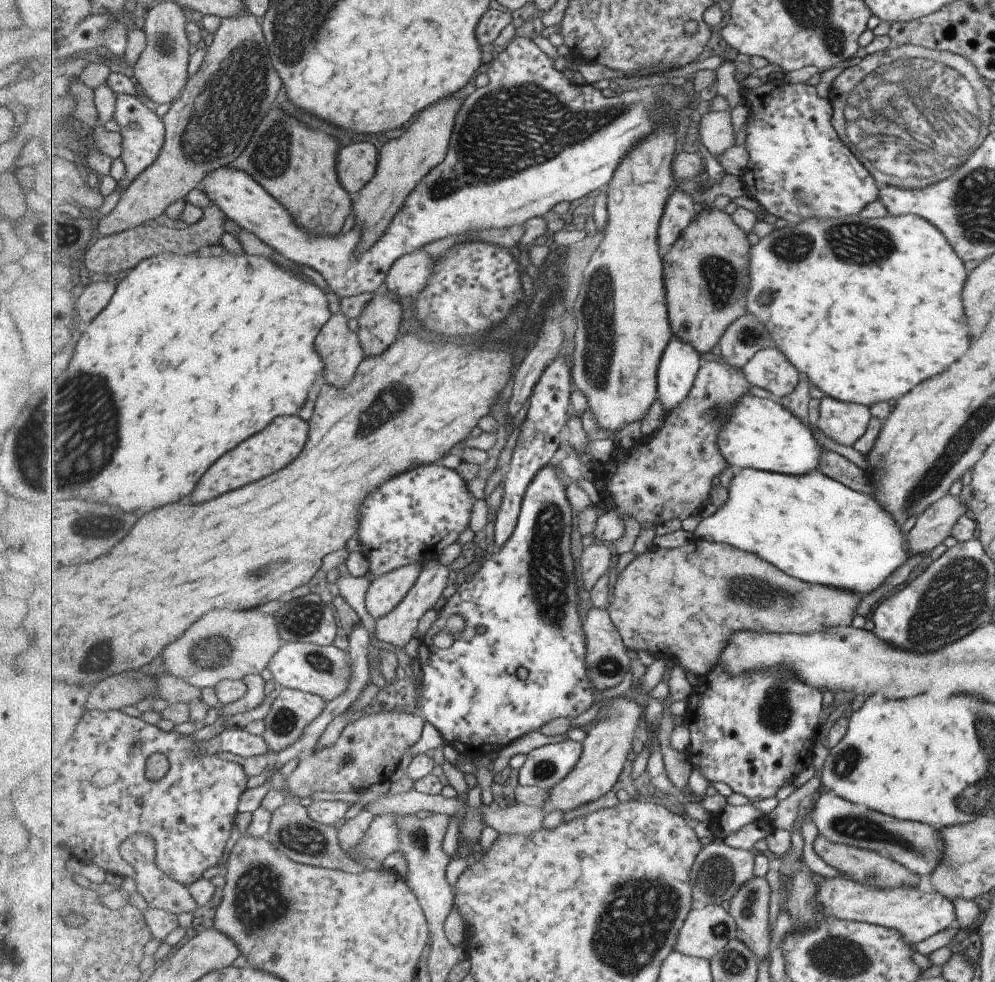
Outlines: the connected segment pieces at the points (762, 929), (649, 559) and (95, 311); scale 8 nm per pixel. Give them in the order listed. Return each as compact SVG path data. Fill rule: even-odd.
M754 877L731 900L734 918L740 924L740 940L748 945L760 962L772 956L770 904L773 888L765 877Z
M692 538L687 545L676 547L675 549L660 549L652 547L646 554L638 556L618 578L615 586L614 601L609 610L622 636L625 638L629 648L637 653L642 650L649 652L663 651L666 654L674 654L679 659L680 664L684 666L687 672L697 674L700 678L709 675L710 672L720 663L722 652L728 646L729 640L738 631L760 631L773 633L809 633L812 631L825 631L826 627L837 627L838 625L850 626L856 616L856 610L860 606L862 595L858 593L842 590L842 588L829 587L819 584L810 584L805 580L796 578L790 573L784 572L775 564L764 560L754 553L749 553L723 542L714 542L702 538Z
M99 276L82 294L77 298L77 311L85 325L89 325L102 314L102 311L112 302L117 291L116 284L107 282L106 276Z

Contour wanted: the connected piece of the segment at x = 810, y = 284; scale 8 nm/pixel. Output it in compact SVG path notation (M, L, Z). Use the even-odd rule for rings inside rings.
M908 213L905 215L894 215L894 216L884 216L878 218L864 218L864 216L859 216L858 214L852 216L838 217L838 218L828 218L828 220L822 220L820 217L814 217L813 219L803 220L802 223L795 225L787 224L784 228L775 228L775 230L768 235L766 235L760 242L753 246L753 252L751 256L751 277L752 277L752 288L750 289L750 294L748 297L748 310L750 314L758 317L765 325L769 328L771 335L773 336L775 346L782 349L789 356L789 359L793 361L796 368L800 369L800 372L804 375L810 377L810 382L812 386L816 386L818 390L822 391L825 397L832 397L833 399L844 401L848 403L856 403L859 405L866 405L869 407L871 404L882 402L888 400L896 400L898 396L906 394L908 390L912 390L914 386L918 386L920 382L932 378L934 374L940 374L944 368L948 368L952 362L956 362L962 352L966 352L968 348L968 330L964 326L964 312L962 312L962 288L964 288L964 282L966 282L966 270L964 270L964 264L962 260L954 254L954 250L950 248L950 244L946 240L946 237L930 222L921 216Z

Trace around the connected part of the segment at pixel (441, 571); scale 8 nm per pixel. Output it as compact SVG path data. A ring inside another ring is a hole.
M438 559L426 563L426 570L421 574L420 580L414 586L412 592L404 599L401 606L396 611L392 611L384 619L376 620L372 625L372 642L380 646L404 647L412 642L416 632L420 630L422 618L432 610L440 598L444 596L448 585L452 584L451 572L448 572L448 565L441 564Z

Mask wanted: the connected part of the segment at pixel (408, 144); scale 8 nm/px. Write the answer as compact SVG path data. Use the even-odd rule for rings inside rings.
M458 98L444 99L440 103L436 103L422 112L419 118L409 124L401 137L390 140L386 143L381 151L381 159L379 162L377 175L369 182L360 192L355 200L353 212L356 214L356 224L361 225L363 229L363 243L361 244L361 252L368 252L378 241L389 231L390 225L397 218L398 213L409 202L409 196L417 190L418 184L422 179L430 174L439 164L442 164L449 155L451 144L453 142L453 134L456 126L457 116L461 113L462 105L465 99Z

